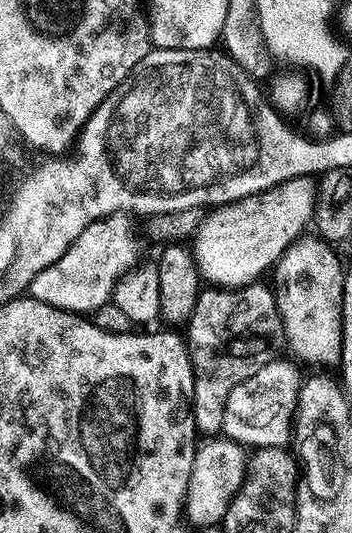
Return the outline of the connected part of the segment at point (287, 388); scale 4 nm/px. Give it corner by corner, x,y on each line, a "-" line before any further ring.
285,358
256,370
256,374
232,386
232,394
228,394
228,402
224,406
222,432
229,439
251,449
281,450
285,444
287,447
292,440
294,412
298,409
299,383
300,375

